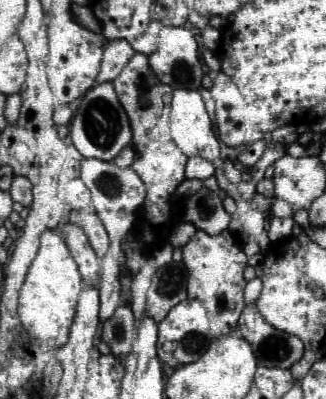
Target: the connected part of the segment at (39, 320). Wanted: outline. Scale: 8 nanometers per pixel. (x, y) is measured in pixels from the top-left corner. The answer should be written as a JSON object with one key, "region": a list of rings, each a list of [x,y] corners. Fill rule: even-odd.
{"region":[[[45,231],[41,235],[41,247],[37,257],[33,259],[25,283],[19,293],[19,317],[23,327],[37,341],[53,339],[57,347],[65,345],[69,337],[69,325],[75,317],[77,297],[81,293],[81,275],[77,271],[77,263],[65,245],[65,239],[57,231]]]}

